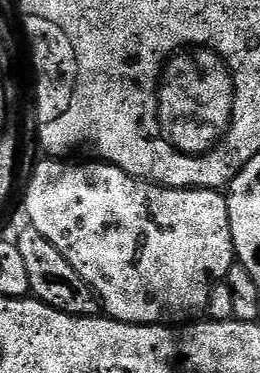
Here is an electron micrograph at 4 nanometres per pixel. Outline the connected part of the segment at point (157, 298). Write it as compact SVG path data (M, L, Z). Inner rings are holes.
M44 159L33 169L33 178L25 189L25 213L29 216L28 224L43 239L47 239L71 263L71 267L87 283L97 295L100 308L115 321L128 325L164 325L181 327L193 323L206 312L211 291L222 284L229 276L229 268L235 263L233 240L231 239L231 219L229 203L224 192L215 189L168 189L166 185L155 185L152 181L143 181L139 177L131 177L119 167L104 163L93 165L69 165L65 159Z

